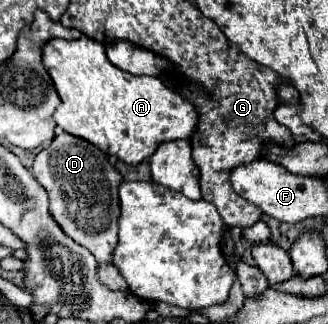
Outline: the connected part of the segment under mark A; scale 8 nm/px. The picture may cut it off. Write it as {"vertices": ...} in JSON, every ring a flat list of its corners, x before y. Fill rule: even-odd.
{"vertices":[[81,36,79,40,51,40,43,48,43,62,63,102,53,114,57,126,77,138,95,144,101,152,117,156,129,166,139,166,141,162,149,160,159,144,175,138,189,138,195,130,197,116,189,100,167,88,159,78,133,76,113,66,105,56,105,46,97,40,91,40,87,36]]}

